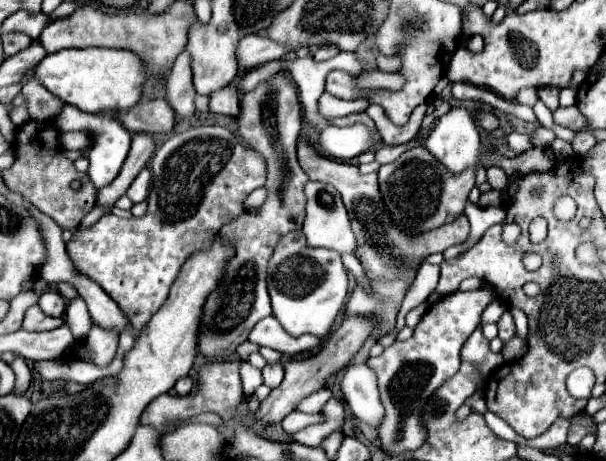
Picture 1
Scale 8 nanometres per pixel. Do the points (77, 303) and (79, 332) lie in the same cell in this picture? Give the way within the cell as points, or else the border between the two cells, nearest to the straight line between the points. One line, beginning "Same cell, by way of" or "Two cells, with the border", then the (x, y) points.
Same cell, by way of (78, 318)

